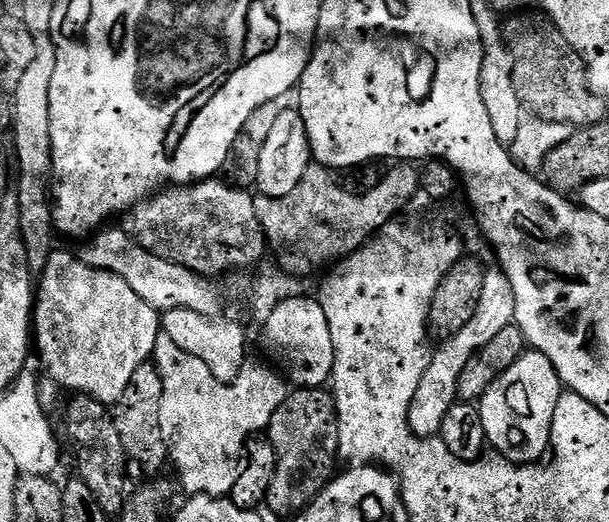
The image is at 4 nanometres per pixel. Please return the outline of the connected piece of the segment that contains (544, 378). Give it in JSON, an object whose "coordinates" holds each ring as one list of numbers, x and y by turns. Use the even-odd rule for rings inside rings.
{"coordinates":[[525,351,500,378,484,392,484,398,478,403,482,415,482,427,488,436,488,445,499,456,506,458,513,465,534,465,543,462,549,456,550,446,554,441,554,426,558,420,556,408,560,405,562,382,554,371,550,359,535,351]]}

